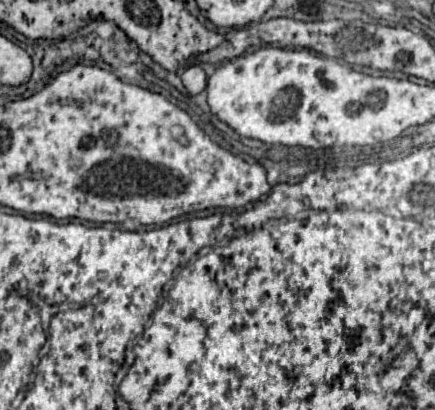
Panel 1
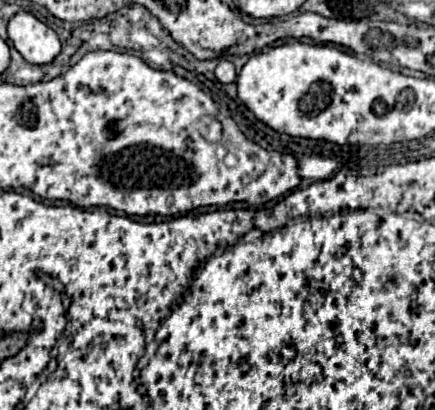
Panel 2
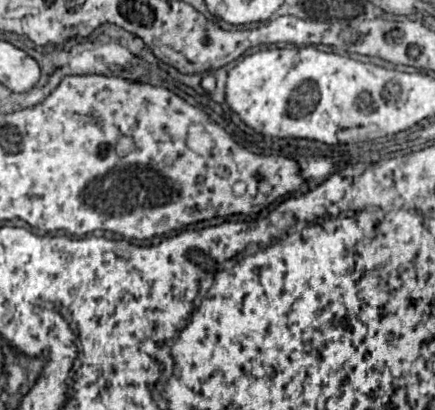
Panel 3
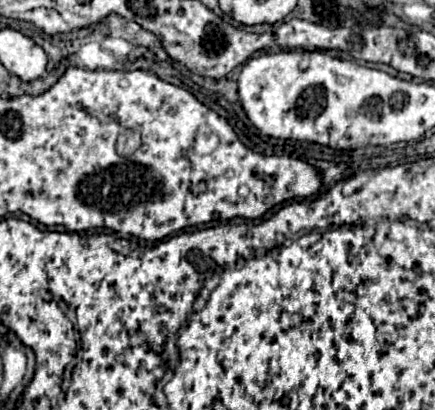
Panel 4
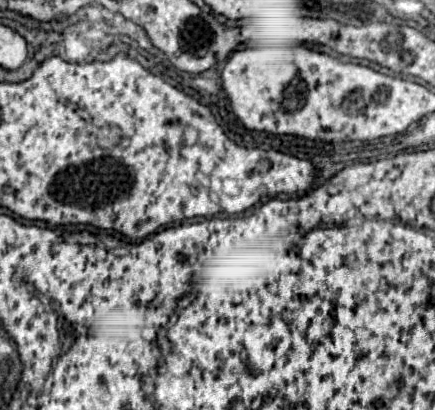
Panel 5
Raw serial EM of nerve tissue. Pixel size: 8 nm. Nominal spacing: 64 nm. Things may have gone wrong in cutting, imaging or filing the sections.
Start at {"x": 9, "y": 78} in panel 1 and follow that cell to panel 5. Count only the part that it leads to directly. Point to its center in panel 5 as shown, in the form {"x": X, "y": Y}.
{"x": 3, "y": 47}

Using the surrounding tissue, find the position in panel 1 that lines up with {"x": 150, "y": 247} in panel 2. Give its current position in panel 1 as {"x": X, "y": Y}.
{"x": 129, "y": 258}

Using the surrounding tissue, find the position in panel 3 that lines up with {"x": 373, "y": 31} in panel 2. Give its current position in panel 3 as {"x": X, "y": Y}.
{"x": 350, "y": 29}

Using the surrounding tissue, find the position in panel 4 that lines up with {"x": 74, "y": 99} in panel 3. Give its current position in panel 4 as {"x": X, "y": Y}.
{"x": 80, "y": 93}

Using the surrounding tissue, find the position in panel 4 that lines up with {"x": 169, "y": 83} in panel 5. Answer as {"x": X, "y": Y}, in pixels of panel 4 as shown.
{"x": 187, "y": 88}

